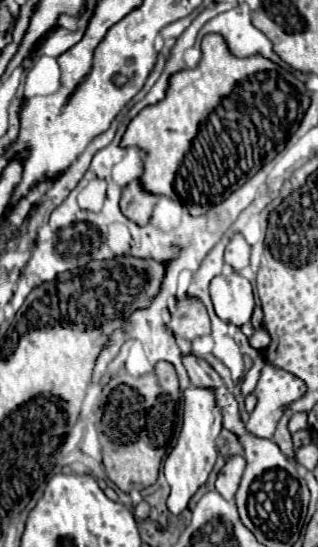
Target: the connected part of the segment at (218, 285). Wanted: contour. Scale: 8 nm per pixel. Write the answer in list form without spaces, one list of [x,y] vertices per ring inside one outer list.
[[[231,271],[227,275],[217,275],[211,281],[211,299],[221,321],[233,323],[237,327],[251,321],[255,297],[251,283],[239,273]]]

